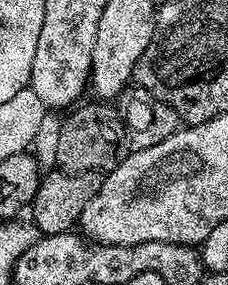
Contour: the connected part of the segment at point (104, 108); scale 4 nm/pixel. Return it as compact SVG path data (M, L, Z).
M100 100L91 101L85 101L71 111L73 114L61 124L60 135L56 138L55 165L59 169L67 170L69 174L113 170L129 149L126 127L117 107Z

